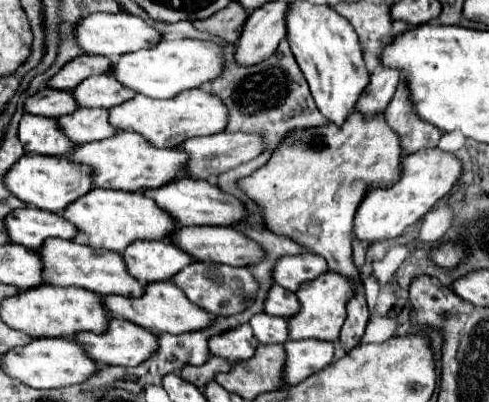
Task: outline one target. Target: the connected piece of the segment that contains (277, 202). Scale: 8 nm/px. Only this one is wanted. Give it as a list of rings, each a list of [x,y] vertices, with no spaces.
[[[350,112],[342,126],[328,122],[322,128],[288,132],[262,168],[238,180],[240,190],[262,210],[264,226],[272,234],[286,236],[326,258],[332,272],[346,276],[354,284],[354,294],[346,302],[346,320],[340,332],[346,350],[358,344],[368,322],[362,278],[352,262],[354,212],[368,186],[388,188],[398,180],[400,152],[398,134],[382,120],[382,112],[370,120],[364,120],[358,112]]]

